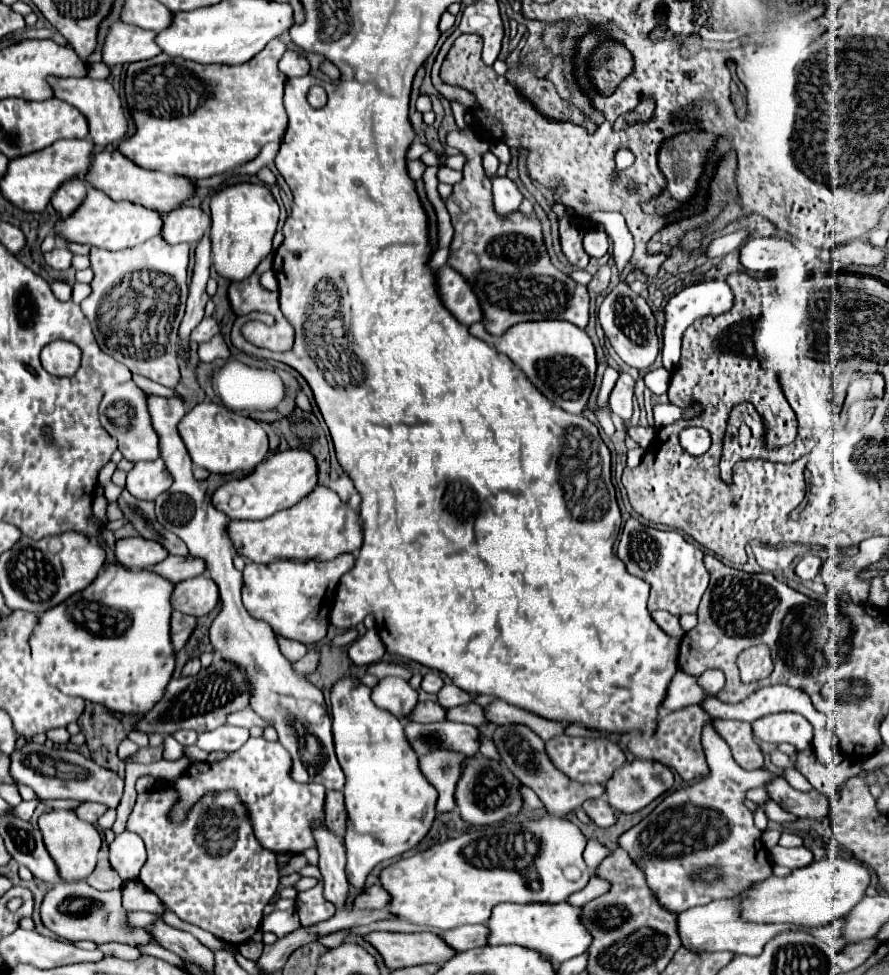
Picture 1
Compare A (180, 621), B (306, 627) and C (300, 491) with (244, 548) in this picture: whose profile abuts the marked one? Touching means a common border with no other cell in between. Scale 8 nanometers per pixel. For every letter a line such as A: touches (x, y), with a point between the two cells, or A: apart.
A: apart
B: touches (299, 560)
C: touches (274, 512)

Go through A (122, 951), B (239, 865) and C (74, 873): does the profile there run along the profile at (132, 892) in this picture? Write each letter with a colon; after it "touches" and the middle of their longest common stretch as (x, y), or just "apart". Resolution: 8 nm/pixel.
A: apart
B: touches (151, 891)
C: apart

